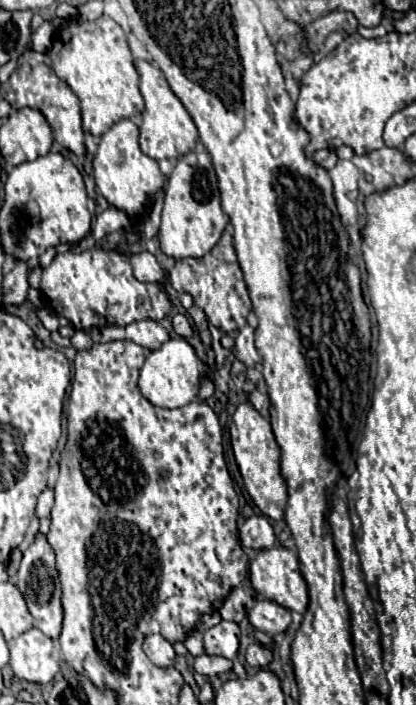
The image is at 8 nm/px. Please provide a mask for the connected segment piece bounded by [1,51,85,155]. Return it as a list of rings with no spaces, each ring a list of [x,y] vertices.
[[[27,51],[19,57],[15,71],[11,73],[11,77],[7,79],[7,83],[1,85],[1,93],[3,99],[15,107],[31,107],[37,109],[45,115],[47,123],[53,129],[55,141],[59,145],[63,145],[65,149],[73,151],[75,155],[85,153],[85,143],[83,143],[83,129],[81,129],[81,113],[79,113],[79,99],[77,95],[71,91],[71,87],[67,87],[67,83],[63,83],[55,71],[49,65],[49,57],[47,55],[39,55],[35,51]]]

